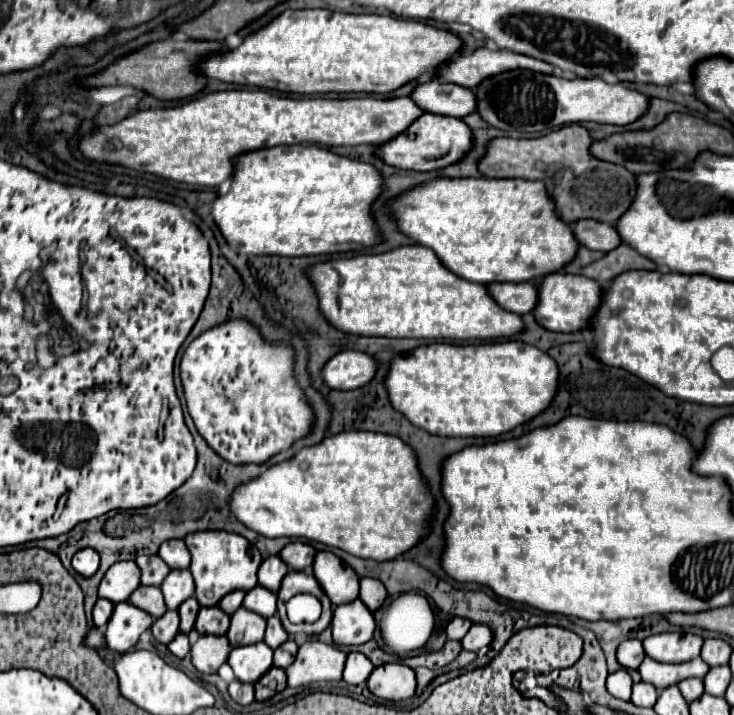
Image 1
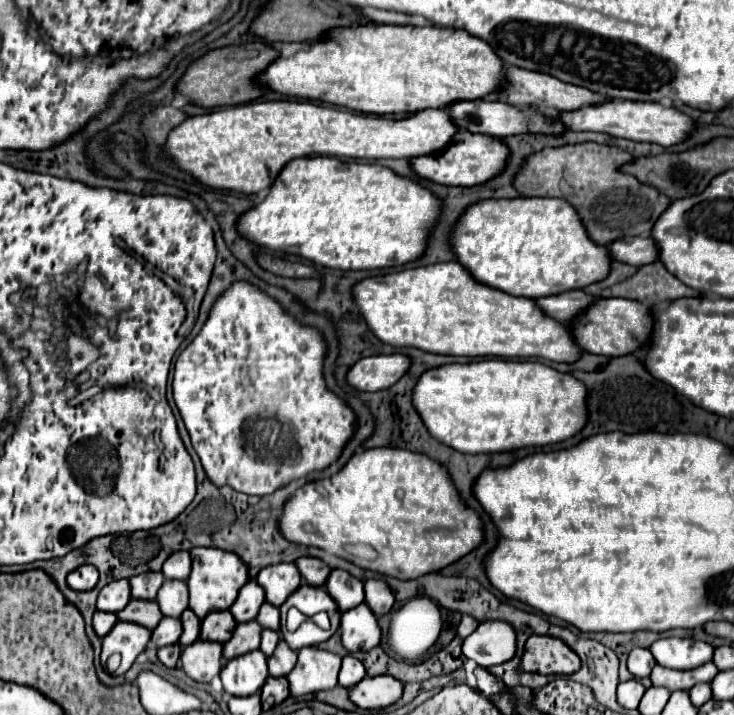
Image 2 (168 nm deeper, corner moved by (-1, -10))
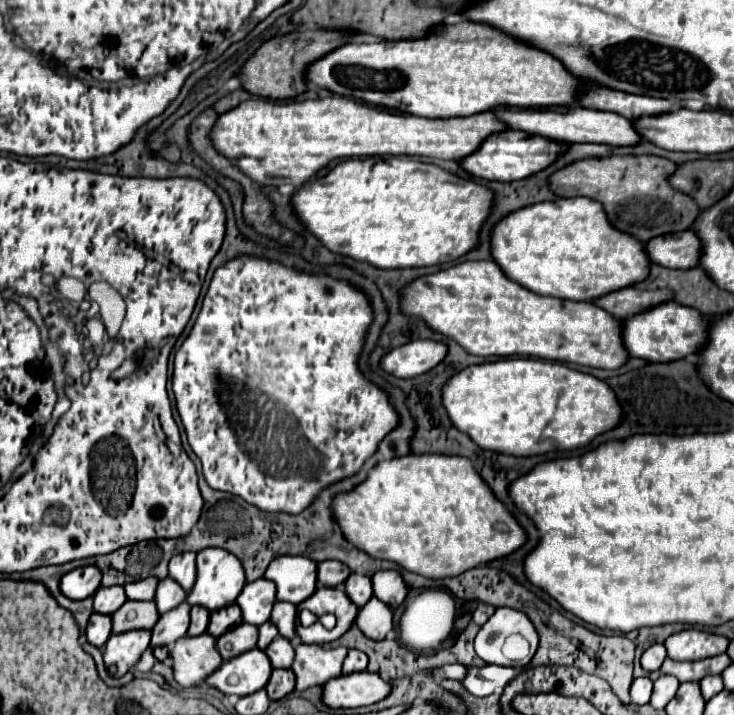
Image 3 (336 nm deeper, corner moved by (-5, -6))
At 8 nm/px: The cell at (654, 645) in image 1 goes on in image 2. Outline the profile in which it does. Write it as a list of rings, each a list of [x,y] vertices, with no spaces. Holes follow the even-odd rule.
[[[661,638],[651,644],[651,654],[657,664],[675,670],[691,670],[713,658],[713,646],[689,638]]]

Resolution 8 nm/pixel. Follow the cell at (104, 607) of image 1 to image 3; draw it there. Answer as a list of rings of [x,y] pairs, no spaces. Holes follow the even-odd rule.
[[[93,614],[89,618],[89,624],[87,624],[87,642],[101,648],[107,638],[111,636],[111,618],[109,616],[103,616],[103,614]]]

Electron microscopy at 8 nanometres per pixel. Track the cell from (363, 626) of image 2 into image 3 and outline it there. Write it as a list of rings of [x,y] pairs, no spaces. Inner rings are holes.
[[[373,596],[359,610],[355,624],[363,630],[365,636],[369,636],[373,640],[383,640],[387,636],[387,632],[393,628],[393,610],[387,608],[387,604],[383,604],[381,600],[377,600]]]

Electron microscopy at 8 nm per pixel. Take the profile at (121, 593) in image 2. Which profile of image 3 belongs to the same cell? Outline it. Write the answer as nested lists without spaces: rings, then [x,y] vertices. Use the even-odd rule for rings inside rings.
[[[123,586],[99,588],[93,598],[95,598],[93,610],[95,610],[97,614],[107,614],[107,616],[111,616],[115,610],[119,610],[119,606],[127,600]]]

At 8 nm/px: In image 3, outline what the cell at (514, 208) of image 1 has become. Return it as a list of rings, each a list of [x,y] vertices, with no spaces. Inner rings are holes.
[[[559,198],[555,202],[533,204],[509,214],[493,230],[491,254],[511,280],[523,284],[531,292],[575,302],[591,302],[595,296],[603,296],[603,292],[643,282],[651,268],[651,260],[647,260],[647,252],[643,252],[643,244],[631,240],[627,232],[611,228],[611,222],[603,212],[603,204],[591,198]]]

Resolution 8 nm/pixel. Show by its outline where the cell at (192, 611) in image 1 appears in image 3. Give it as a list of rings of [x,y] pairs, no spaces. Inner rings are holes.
[[[193,606],[191,608],[191,626],[189,626],[189,636],[199,636],[203,632],[207,632],[207,624],[209,624],[209,614],[207,608],[203,606]]]

